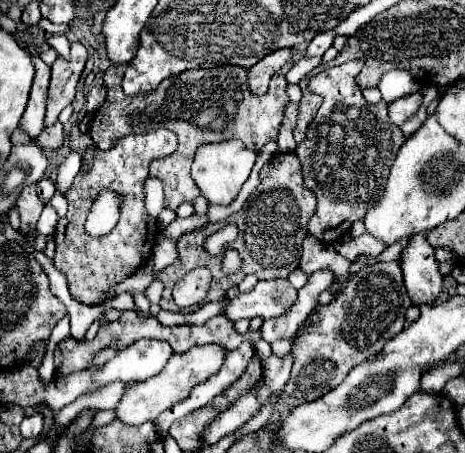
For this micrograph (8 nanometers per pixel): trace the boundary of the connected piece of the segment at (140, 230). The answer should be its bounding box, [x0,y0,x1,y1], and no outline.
[54,128,176,306]

